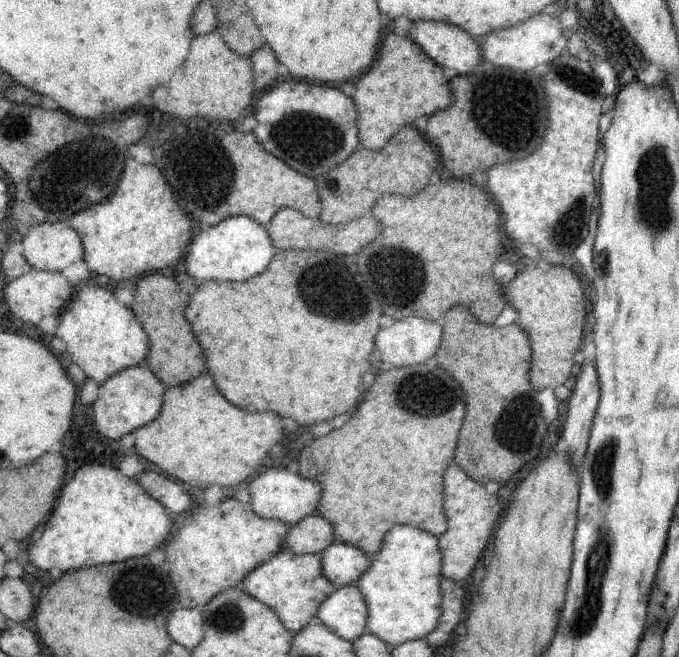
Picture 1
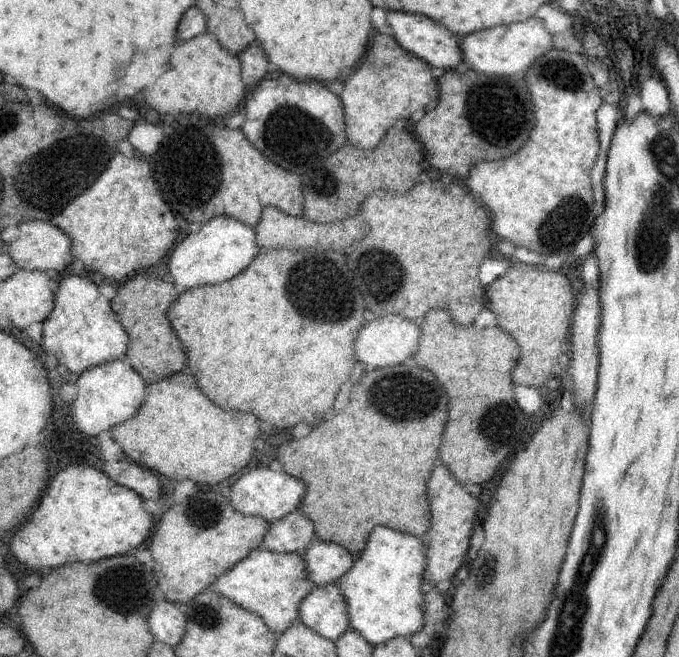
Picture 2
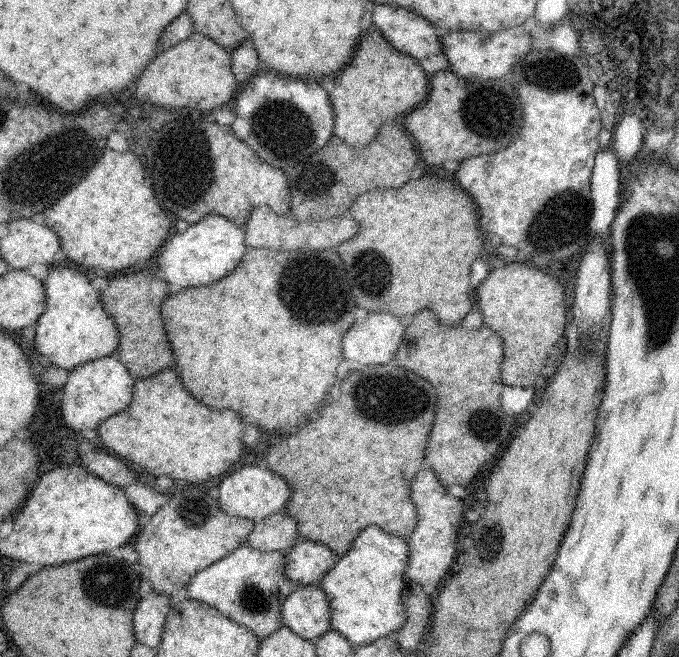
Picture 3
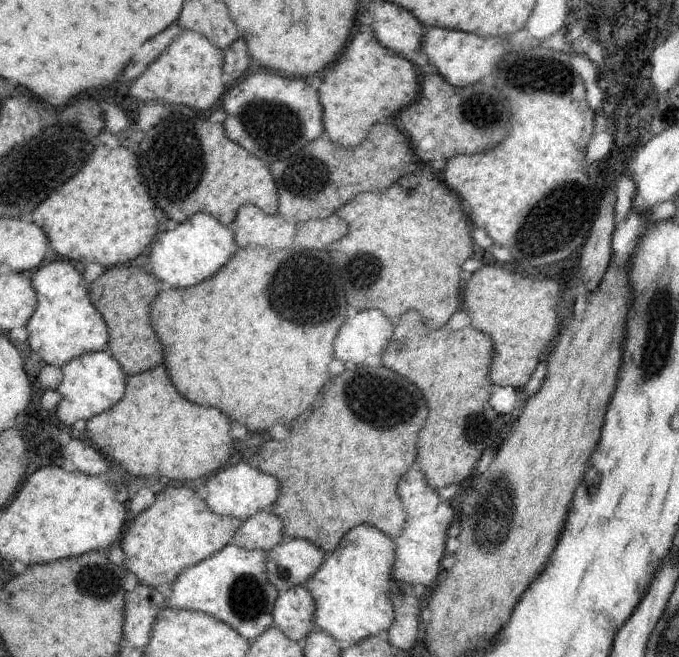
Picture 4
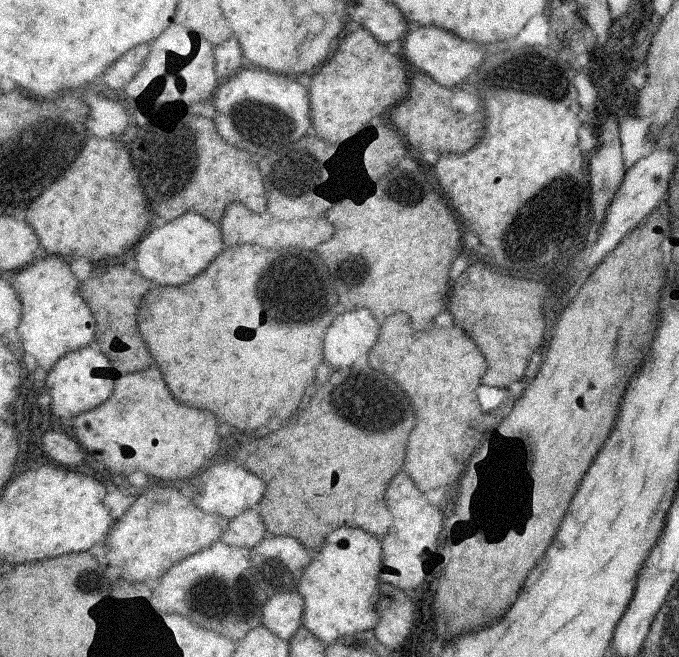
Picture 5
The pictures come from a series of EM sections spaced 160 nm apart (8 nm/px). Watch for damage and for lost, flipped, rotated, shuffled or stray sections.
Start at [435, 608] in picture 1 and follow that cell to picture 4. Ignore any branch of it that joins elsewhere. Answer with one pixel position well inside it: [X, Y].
[353, 589]

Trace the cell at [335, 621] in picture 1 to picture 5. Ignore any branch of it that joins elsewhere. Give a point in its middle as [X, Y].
[282, 615]

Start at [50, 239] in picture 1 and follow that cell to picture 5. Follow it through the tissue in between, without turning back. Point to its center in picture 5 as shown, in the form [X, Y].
[4, 242]

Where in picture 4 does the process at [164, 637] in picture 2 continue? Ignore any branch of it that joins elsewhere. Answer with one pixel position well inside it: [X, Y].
[144, 605]

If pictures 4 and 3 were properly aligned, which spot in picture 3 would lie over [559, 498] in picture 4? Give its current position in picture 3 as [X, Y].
[559, 498]

